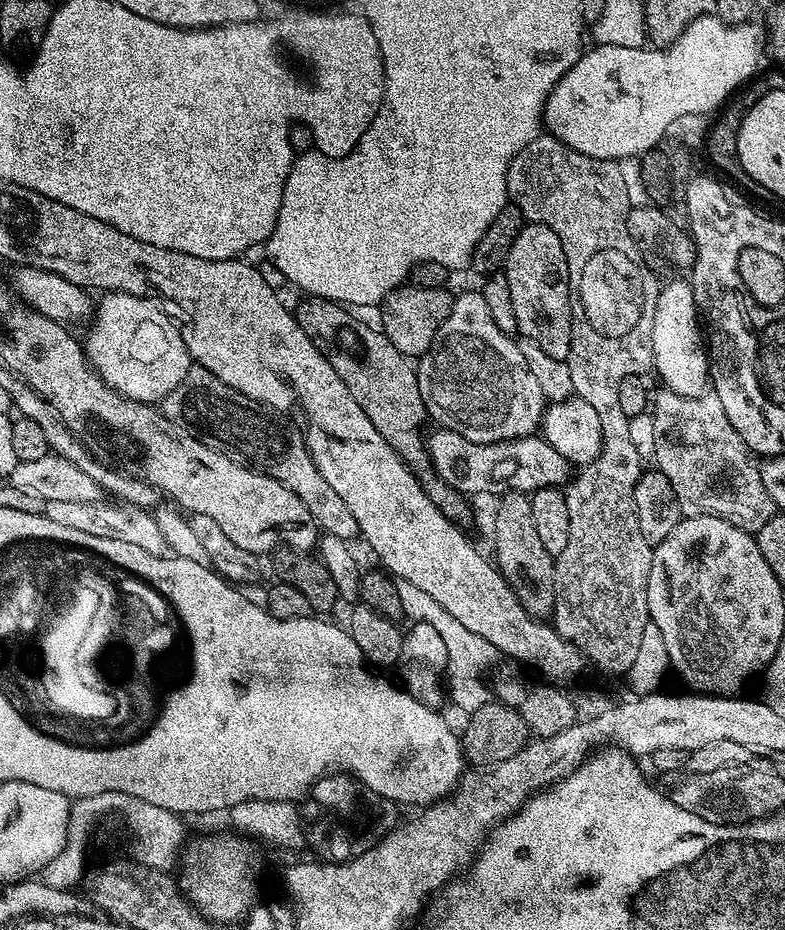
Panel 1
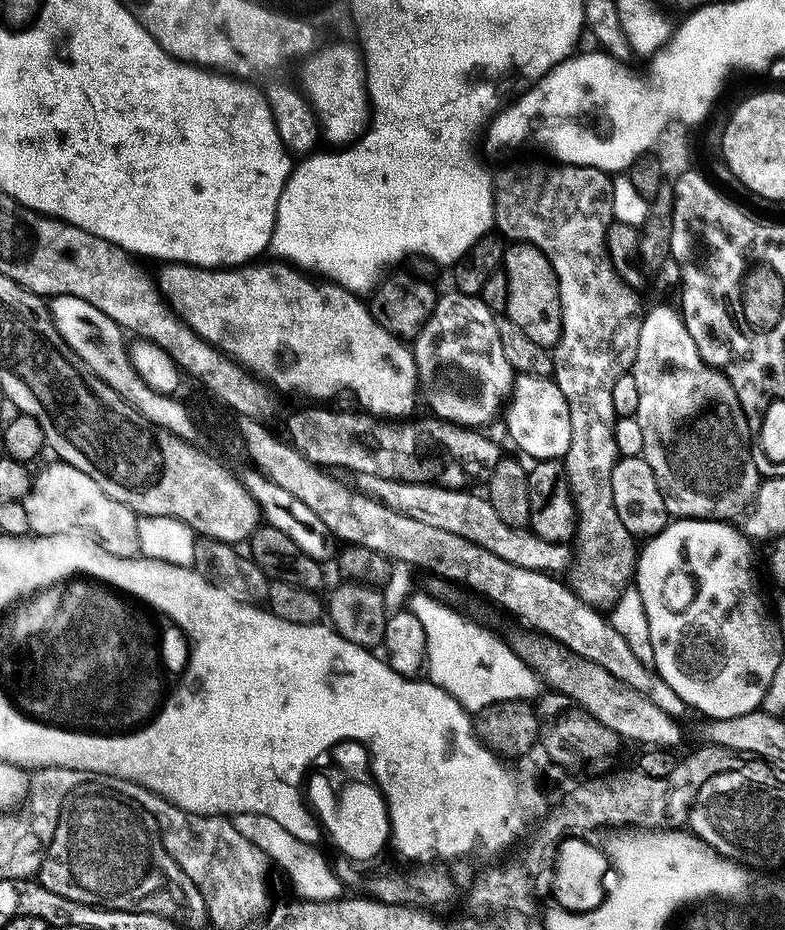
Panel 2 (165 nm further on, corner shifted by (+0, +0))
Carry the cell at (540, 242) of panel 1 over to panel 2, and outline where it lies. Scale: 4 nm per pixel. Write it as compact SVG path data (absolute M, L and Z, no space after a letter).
M509 243L504 249L502 270L508 279L508 320L519 326L531 340L538 342L538 346L549 350L555 348L564 333L564 323L560 317L558 278L546 254L532 244Z

